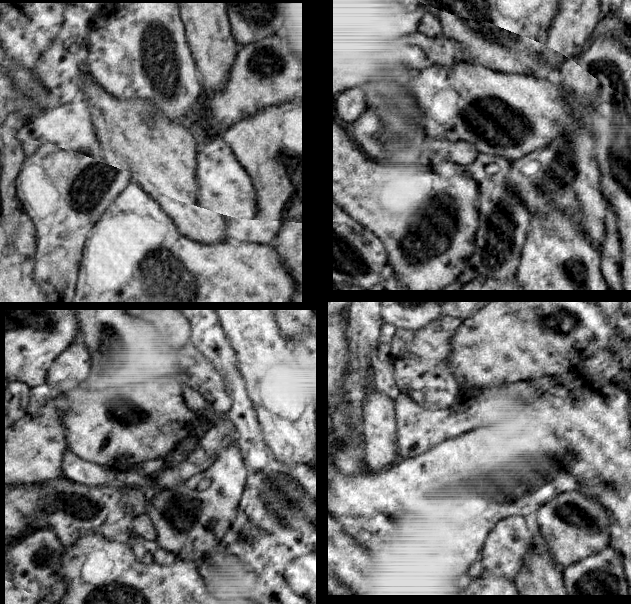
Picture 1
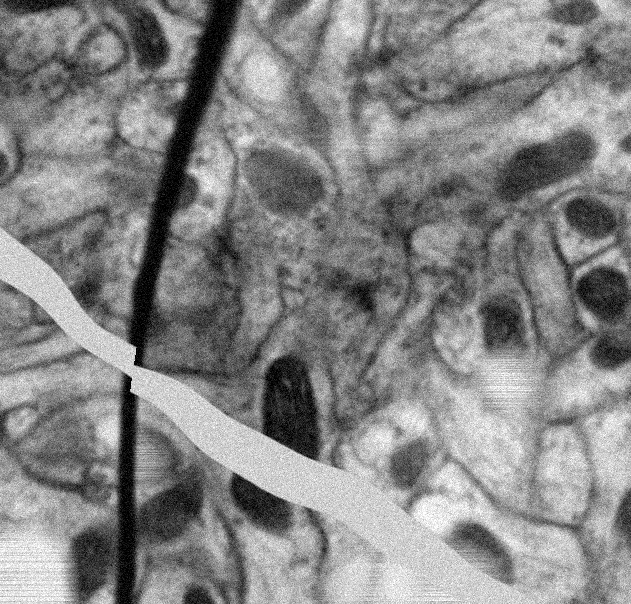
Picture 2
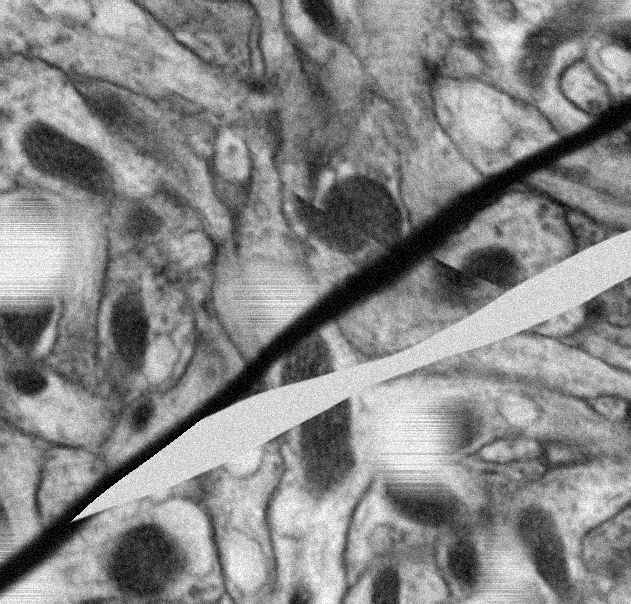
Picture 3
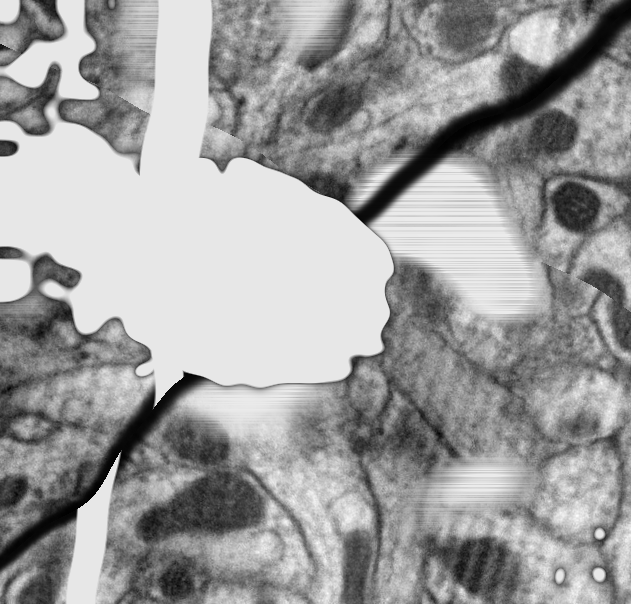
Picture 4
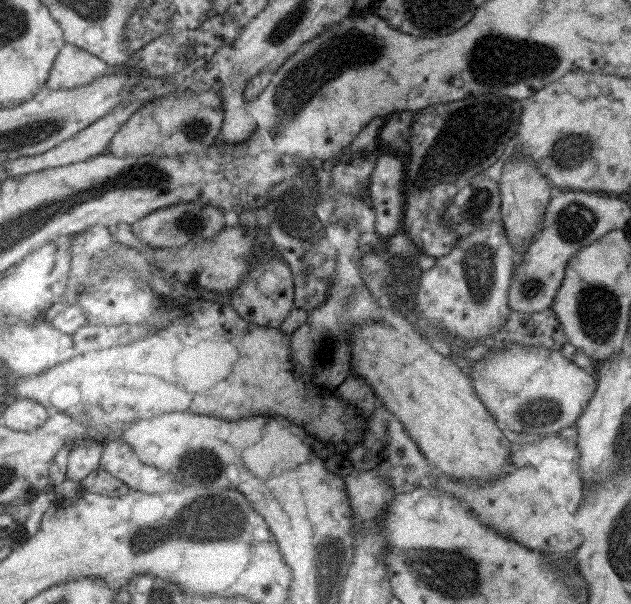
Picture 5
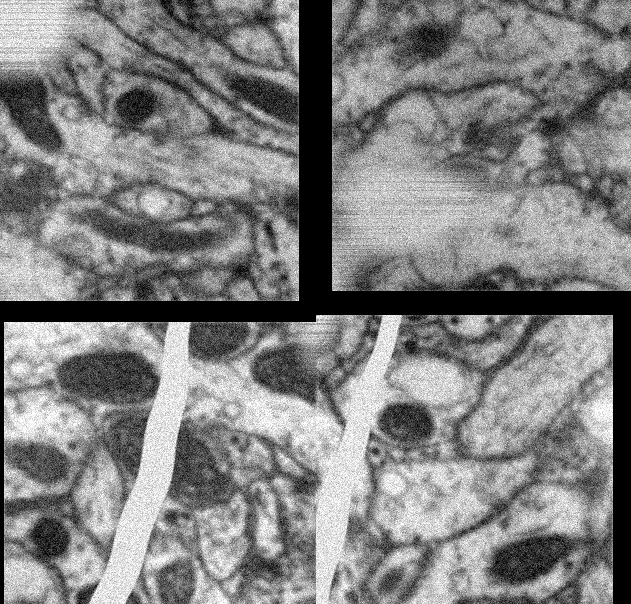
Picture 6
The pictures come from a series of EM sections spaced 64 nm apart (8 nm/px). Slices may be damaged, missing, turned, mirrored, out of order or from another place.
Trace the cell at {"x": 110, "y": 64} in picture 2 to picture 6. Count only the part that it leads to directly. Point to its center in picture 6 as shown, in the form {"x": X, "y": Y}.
{"x": 252, "y": 41}

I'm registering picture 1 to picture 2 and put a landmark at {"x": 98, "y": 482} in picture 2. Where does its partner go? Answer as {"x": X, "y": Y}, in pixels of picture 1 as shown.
{"x": 430, "y": 157}

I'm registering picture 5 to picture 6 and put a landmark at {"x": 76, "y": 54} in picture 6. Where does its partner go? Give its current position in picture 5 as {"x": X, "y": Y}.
{"x": 242, "y": 53}

